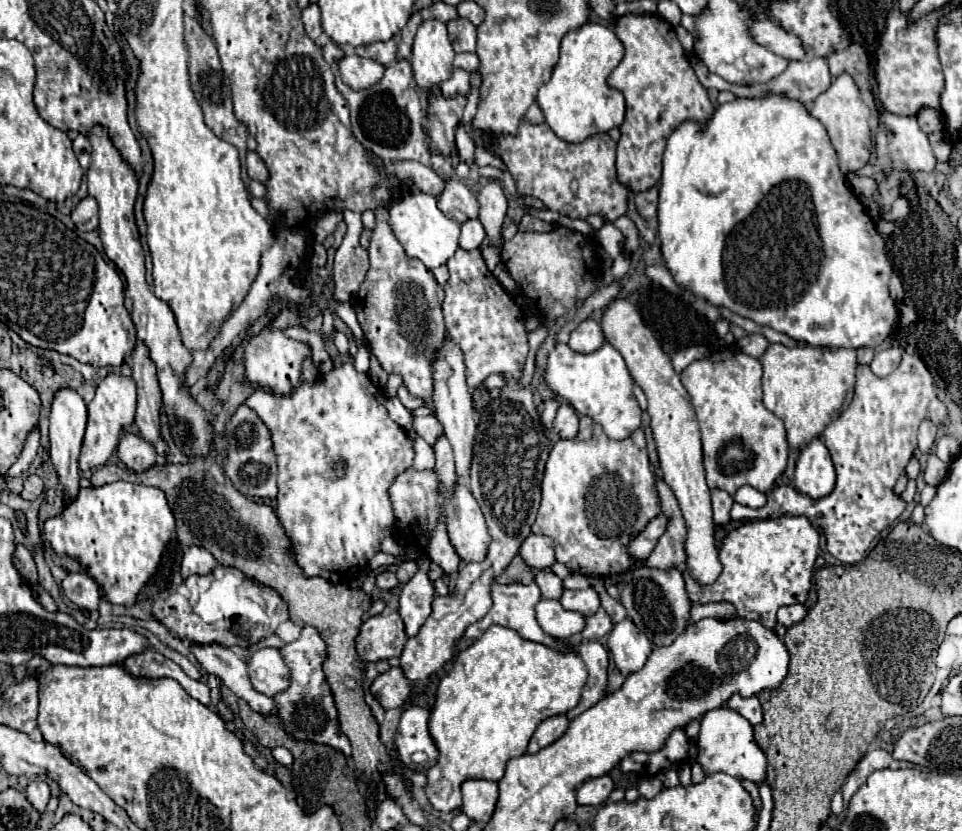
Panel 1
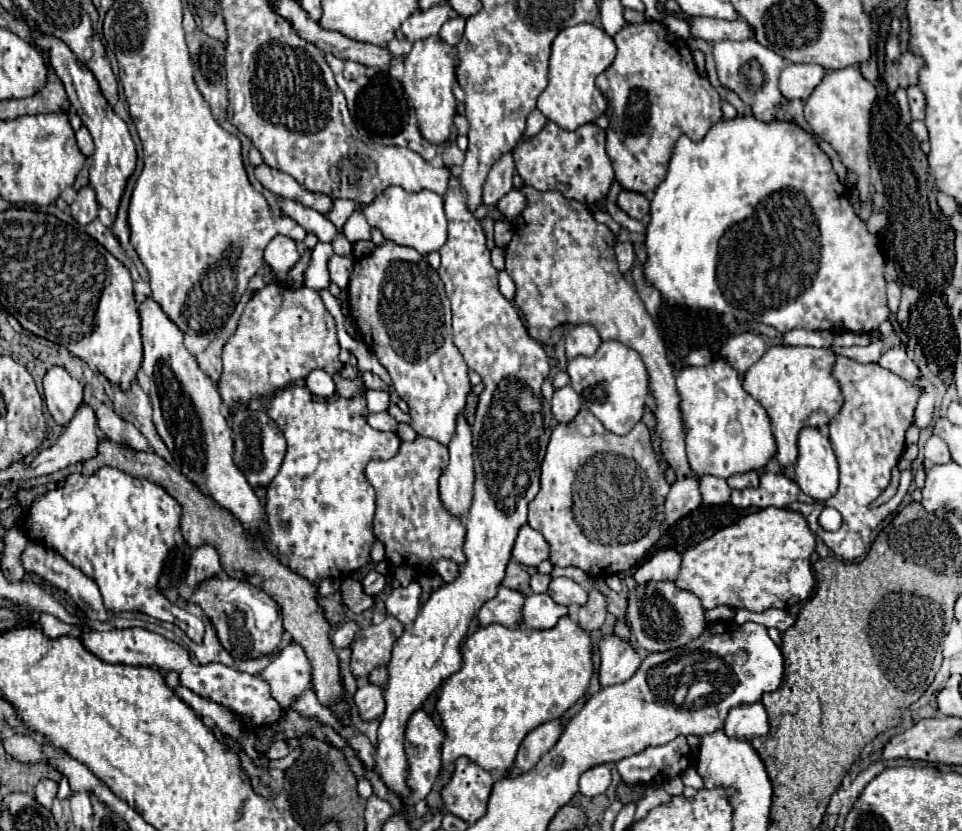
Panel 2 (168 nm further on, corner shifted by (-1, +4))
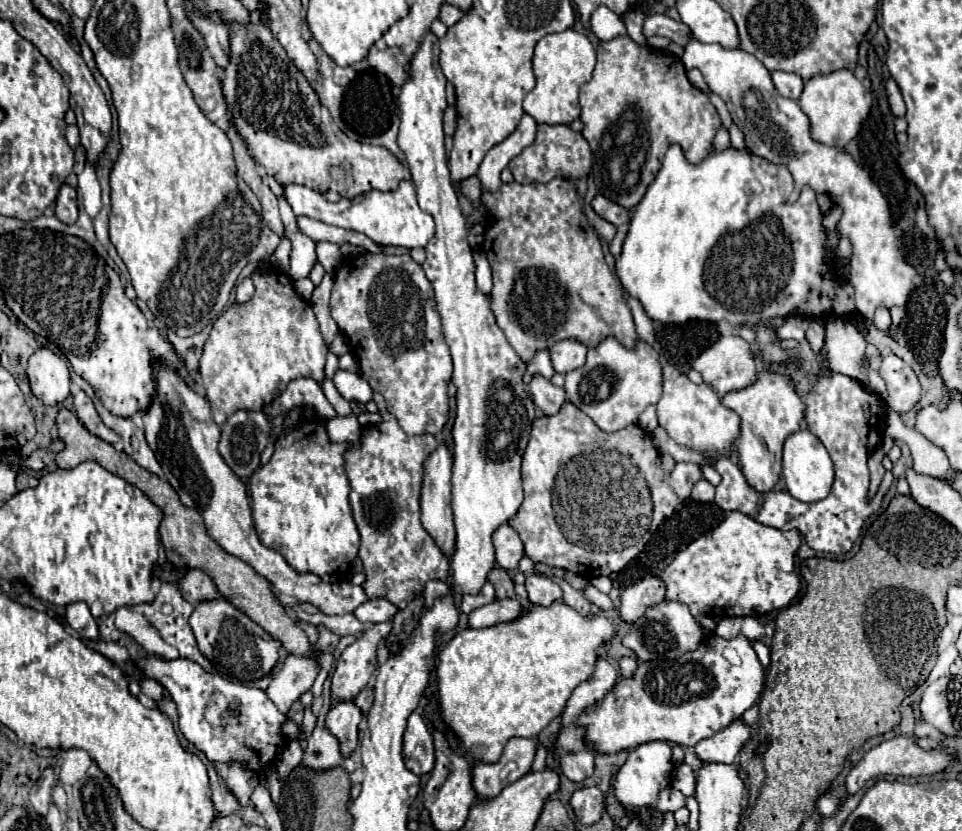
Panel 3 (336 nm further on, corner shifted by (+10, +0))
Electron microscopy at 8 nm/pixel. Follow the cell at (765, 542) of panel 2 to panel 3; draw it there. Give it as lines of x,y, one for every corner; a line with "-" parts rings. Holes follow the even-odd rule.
730,512
728,518
716,530
711,530
694,540
686,550
678,552
678,556
664,568
662,580
666,582
666,598
684,602
694,618
764,616
772,610
780,610
788,606
800,592
800,578
794,568
794,556
800,548
800,542
802,536
798,530
784,532
772,526
764,526
742,512

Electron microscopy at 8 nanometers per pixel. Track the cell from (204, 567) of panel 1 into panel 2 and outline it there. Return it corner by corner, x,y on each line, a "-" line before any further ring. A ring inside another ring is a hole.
199,546
191,556
185,582
191,588
195,588
201,582
215,578
219,574
221,574
221,564
219,564
219,556
217,556
215,548
213,546

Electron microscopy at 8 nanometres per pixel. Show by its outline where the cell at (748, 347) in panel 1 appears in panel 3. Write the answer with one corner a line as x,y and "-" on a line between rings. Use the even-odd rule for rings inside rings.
722,336
692,362
692,368
698,370
704,382
712,384
720,396
740,390
756,378
752,348
740,336

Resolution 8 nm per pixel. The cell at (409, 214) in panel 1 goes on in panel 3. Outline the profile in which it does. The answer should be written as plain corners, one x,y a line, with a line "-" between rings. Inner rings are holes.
408,180
400,182
398,190
394,192
370,190
356,198
342,198
336,204
328,202
320,192
310,190
306,186
288,184
288,186
282,186
282,190
284,190
286,202
292,206
296,216
308,216
326,224
334,224
346,230
366,234
370,240
382,246
398,246
398,248
408,248
408,250
424,248
434,236
434,220
428,212
424,212
418,206
416,188

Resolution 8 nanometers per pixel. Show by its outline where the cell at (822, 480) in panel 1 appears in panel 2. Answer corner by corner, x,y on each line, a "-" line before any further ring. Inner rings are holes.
803,428
799,432
797,450
799,454
797,454
797,464
795,464
795,482
807,496
811,496
813,500
825,502
837,492
837,486
839,486
837,460
835,460
835,452
831,448
829,438
823,436
817,428

